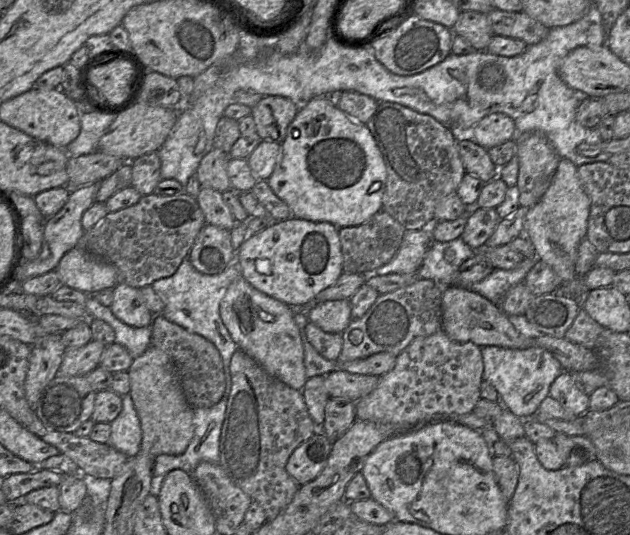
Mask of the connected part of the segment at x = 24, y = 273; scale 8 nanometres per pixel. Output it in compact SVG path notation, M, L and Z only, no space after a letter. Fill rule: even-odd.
M92 183L71 189L70 196L62 209L54 216L46 218L43 226L42 249L39 256L31 261L24 261L17 272L17 285L21 285L26 280L45 274L54 270L64 254L76 247L78 241L84 234L81 219L84 212L96 201L99 183Z

